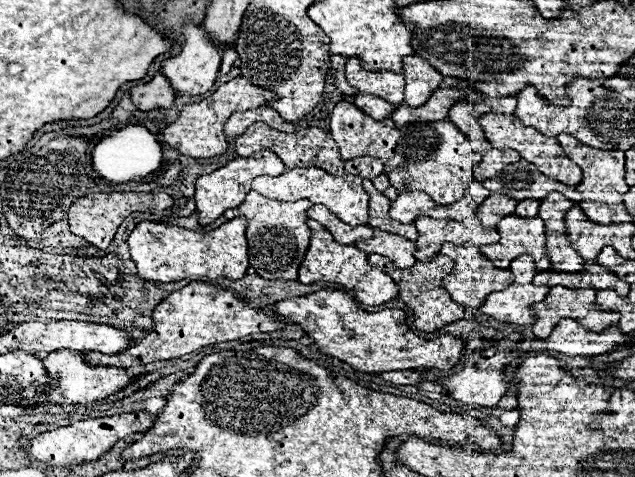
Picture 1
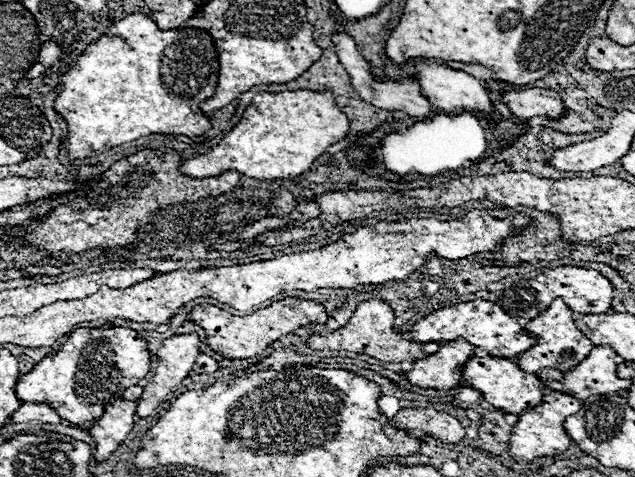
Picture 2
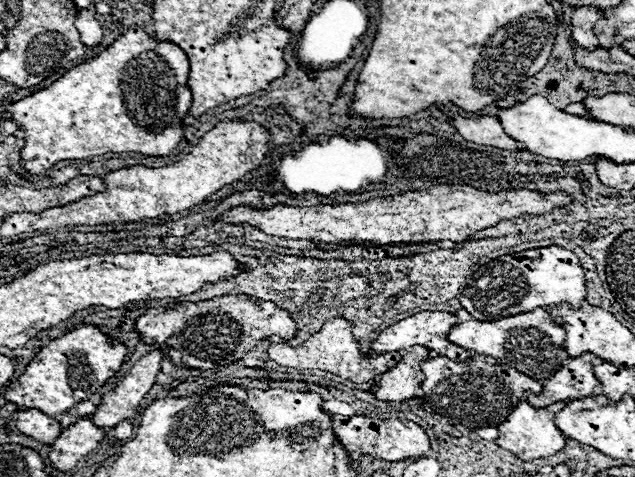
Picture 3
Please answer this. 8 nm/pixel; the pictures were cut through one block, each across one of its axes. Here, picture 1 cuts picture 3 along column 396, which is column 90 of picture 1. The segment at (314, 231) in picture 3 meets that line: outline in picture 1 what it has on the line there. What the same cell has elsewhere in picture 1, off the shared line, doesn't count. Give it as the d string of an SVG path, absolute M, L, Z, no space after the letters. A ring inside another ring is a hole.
M110 192L110 194L90 194L84 198L78 198L70 210L68 210L68 224L70 224L70 232L88 240L92 246L104 250L110 246L116 228L120 226L120 222L130 216L132 212L138 210L166 210L172 206L172 198L168 194L146 194L146 192Z

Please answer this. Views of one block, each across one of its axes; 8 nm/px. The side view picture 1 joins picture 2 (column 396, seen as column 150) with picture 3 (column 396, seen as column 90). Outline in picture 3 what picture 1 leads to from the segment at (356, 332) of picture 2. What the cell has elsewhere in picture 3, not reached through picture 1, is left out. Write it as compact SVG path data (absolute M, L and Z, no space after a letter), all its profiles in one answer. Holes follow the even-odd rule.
M334 318L334 320L328 320L328 324L320 328L320 332L312 334L300 346L270 344L268 356L274 362L282 364L282 366L290 366L290 368L316 368L316 370L331 372L346 380L350 380L350 382L356 382L356 384L364 384L364 382L372 382L372 380L378 381L388 368L394 368L402 360L400 352L388 352L388 354L378 354L374 358L366 358L360 352L360 348L358 348L358 340L354 338L352 328L354 326L350 322L346 322L344 318Z

